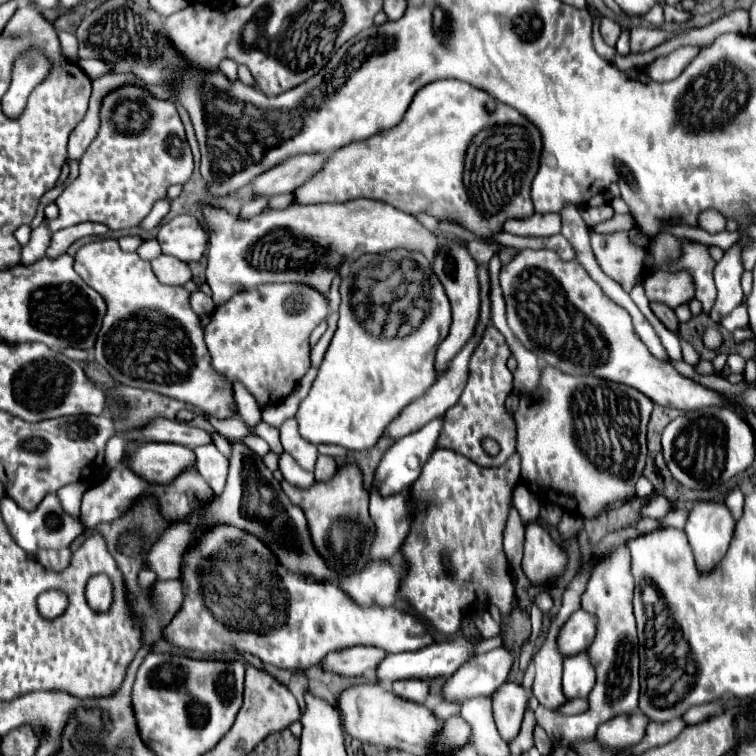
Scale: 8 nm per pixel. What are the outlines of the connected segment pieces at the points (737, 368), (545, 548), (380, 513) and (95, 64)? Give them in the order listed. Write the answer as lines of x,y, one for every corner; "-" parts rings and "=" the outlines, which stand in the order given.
730,354
726,368
722,370
722,374
732,374
732,372
744,372
744,358
740,354
=
538,522
526,524
526,542
522,570
532,582
544,582
560,576
568,566
568,552
562,544
554,542
544,526
=
376,490
370,492
370,518
376,526
376,536
370,548
370,558
376,560
380,552
380,560
390,560
402,540
410,530
410,502
406,490
400,494
380,498
=
80,60
78,66
90,76
90,78
98,78
100,74
108,72
108,64
100,62
100,60

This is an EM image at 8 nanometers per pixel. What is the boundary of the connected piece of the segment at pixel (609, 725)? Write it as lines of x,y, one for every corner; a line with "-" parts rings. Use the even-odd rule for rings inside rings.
634,712
630,716
614,716
612,720
600,724
594,740
604,748
624,750
644,738
646,724
648,718
642,712

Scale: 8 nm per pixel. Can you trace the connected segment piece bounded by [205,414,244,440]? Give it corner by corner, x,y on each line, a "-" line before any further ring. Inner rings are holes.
211,416
205,417
209,423
222,434
222,436
228,436
228,438
242,438
244,436
244,422
240,420
240,416
232,416
228,420
216,420

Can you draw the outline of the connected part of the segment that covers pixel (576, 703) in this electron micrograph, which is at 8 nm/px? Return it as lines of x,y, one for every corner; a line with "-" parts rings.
576,698
576,700
568,700
568,702
564,702
562,704
562,708
558,708
556,712
560,712
560,714
580,714
580,712
584,712
588,708
588,699
587,698

